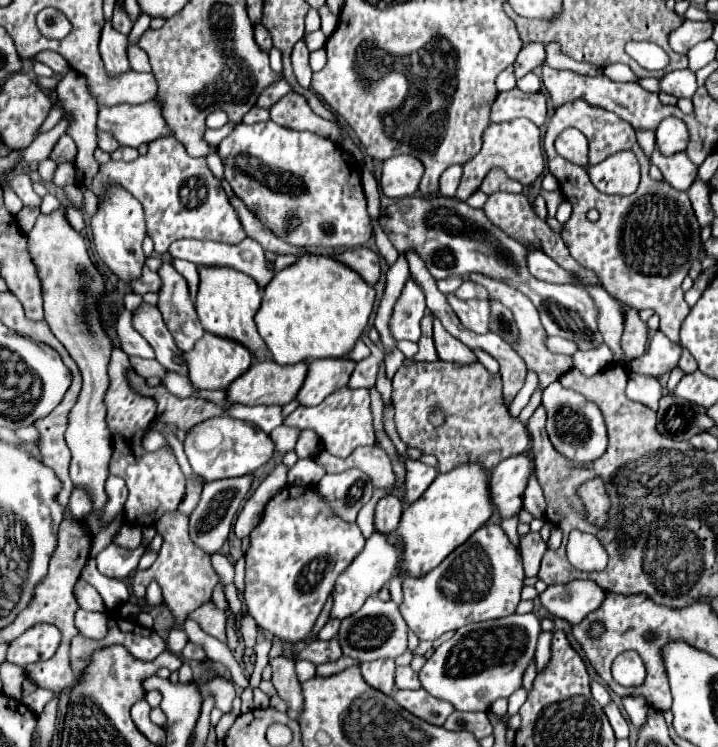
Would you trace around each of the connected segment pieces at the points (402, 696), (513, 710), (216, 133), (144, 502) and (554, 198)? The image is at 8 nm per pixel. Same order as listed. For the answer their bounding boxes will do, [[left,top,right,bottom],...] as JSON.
[[393,688,455,726],[501,688,527,726],[205,122,237,146],[105,348,185,526],[539,190,561,216]]

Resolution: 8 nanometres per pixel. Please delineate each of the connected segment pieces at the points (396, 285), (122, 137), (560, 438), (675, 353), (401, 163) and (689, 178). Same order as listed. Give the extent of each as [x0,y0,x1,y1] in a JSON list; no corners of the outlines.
[[375,256,409,352],[97,100,173,148],[541,382,607,464],[633,332,681,378],[381,156,423,198],[651,150,697,190]]

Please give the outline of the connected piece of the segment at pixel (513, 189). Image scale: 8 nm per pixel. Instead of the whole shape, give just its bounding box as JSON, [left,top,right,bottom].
[479,168,523,194]

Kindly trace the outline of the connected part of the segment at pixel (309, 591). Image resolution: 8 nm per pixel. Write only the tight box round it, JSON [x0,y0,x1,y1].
[243,484,365,642]

